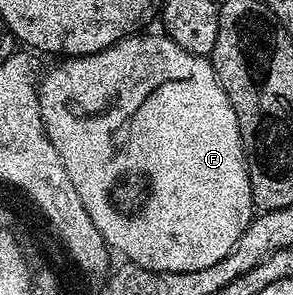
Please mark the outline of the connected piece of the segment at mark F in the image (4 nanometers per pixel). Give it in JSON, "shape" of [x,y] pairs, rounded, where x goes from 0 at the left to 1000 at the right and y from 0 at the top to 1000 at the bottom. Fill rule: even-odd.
{"shape":[[[468,108],[461,119],[420,125],[403,146],[362,159],[331,180],[311,180],[290,193],[232,193],[208,220],[191,220],[164,251],[140,258],[130,275],[130,312],[137,319],[137,386],[150,403],[150,437],[164,447],[164,468],[177,485],[198,525],[222,536],[239,614],[253,620],[253,647],[273,651],[287,692],[297,695],[294,729],[334,769],[334,783],[355,800],[365,827],[386,847],[420,844],[451,861],[454,895],[481,898],[491,912],[522,912],[543,925],[631,925],[635,919],[689,919],[689,905],[730,905],[771,864],[799,854],[805,831],[826,810],[826,797],[846,780],[867,732],[867,698],[860,688],[860,651],[853,647],[853,607],[846,603],[846,542],[833,536],[833,488],[819,468],[819,434],[812,403],[799,390],[799,363],[758,295],[758,281],[737,264],[737,244],[710,193],[679,193],[594,146],[573,125],[532,112]],[[427,583],[468,593],[502,590],[509,627],[526,647],[560,647],[560,708],[539,702],[519,722],[491,719],[474,736],[560,736],[560,776],[491,776],[485,783],[437,783],[416,790],[423,776],[375,776],[375,681],[369,671],[369,637],[382,617]]]}

